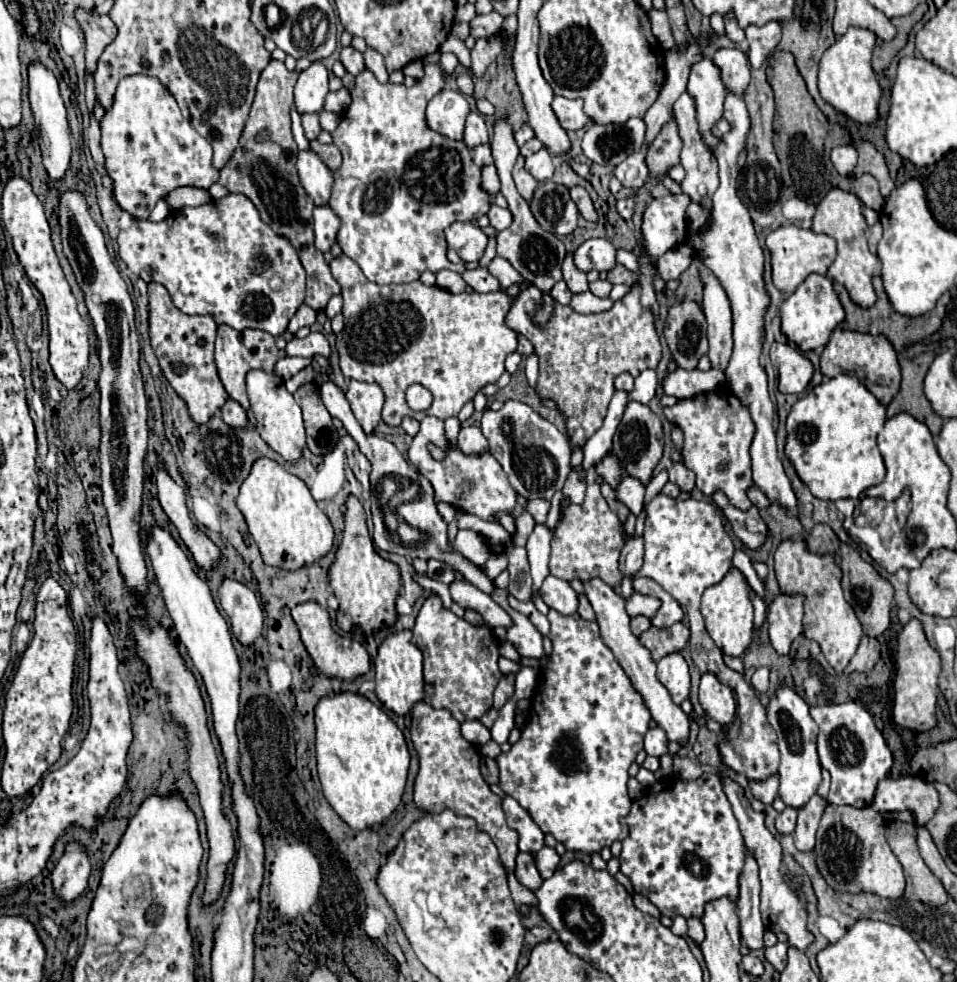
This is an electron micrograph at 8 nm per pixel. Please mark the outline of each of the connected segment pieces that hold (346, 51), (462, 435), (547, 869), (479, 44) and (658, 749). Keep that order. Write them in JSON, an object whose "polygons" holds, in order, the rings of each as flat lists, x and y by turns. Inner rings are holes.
{"polygons":[[[344,47,340,53,340,61,350,75,358,75,364,69,364,55,358,53,354,47]],[[466,425,458,433,458,447,466,455,480,455,480,453,484,453,488,449,488,443,486,443,486,437,480,431,480,427]],[[546,845,534,855,534,859,536,859,536,867,538,867,538,871,540,871,540,875,544,879,552,877,554,871,556,871,556,867,558,867,558,863,560,863,558,853,552,847,546,847]],[[488,37,482,41,476,41,472,49,472,73,480,79,488,65,496,61,496,57,502,53,502,37]],[[654,727,650,729,646,735,644,735,644,751,648,755,654,755,654,757,660,757,668,751,668,737,662,729]]]}

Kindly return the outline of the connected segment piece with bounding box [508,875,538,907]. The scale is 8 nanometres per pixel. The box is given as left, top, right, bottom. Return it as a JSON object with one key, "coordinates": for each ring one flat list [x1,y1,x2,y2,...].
{"coordinates":[[510,875,508,877,508,885,510,885,510,891,512,891,512,899,514,899,514,903,516,905,530,905,530,907,536,907,538,905,538,899,536,899,536,895,530,891,530,889,526,889,526,887,522,887,516,879,514,879,514,875]]}

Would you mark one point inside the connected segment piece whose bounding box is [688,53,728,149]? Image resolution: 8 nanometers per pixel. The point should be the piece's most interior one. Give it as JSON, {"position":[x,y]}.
{"position":[705,84]}

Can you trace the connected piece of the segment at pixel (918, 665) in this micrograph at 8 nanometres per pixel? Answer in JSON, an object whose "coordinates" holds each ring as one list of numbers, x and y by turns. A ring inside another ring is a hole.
{"coordinates":[[910,619,898,635,898,659,894,677,894,721,910,731,928,731,936,725,936,697,938,697,940,655,928,643,922,623]]}

